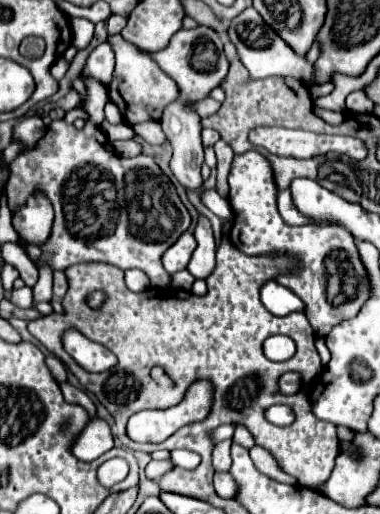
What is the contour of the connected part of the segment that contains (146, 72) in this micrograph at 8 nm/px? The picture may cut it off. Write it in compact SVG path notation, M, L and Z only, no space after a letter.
M109 35L107 41L111 43L115 51L115 59L117 59L113 79L109 83L111 103L119 107L123 121L127 125L135 125L141 121L159 121L163 109L179 97L177 83L169 75L165 75L147 53L141 53L137 47L123 41L121 35Z

